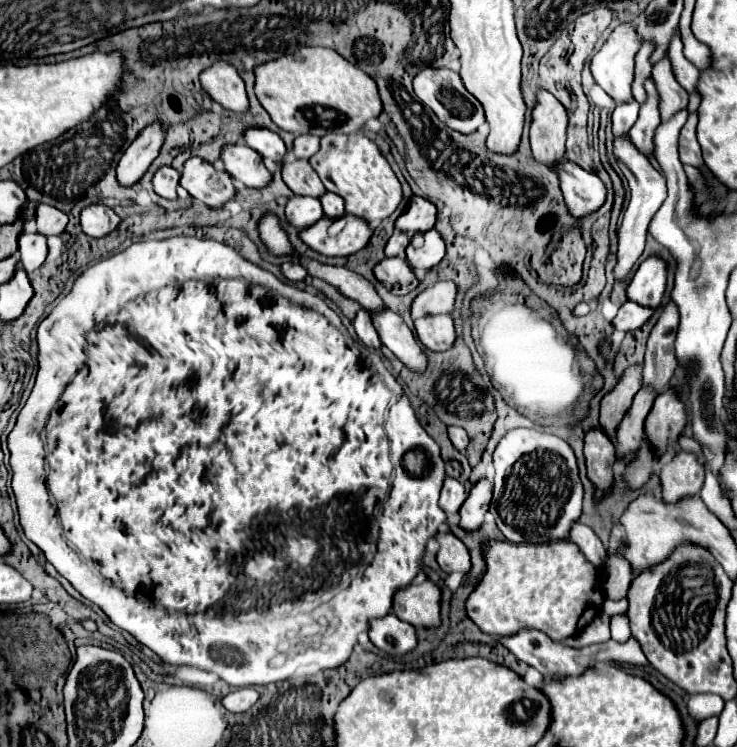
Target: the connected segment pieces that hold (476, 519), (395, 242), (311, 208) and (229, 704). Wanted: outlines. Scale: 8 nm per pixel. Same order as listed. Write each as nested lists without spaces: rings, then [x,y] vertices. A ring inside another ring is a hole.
[[[479,479],[469,491],[469,497],[463,503],[463,509],[459,509],[459,515],[461,515],[459,525],[467,531],[477,529],[483,523],[483,515],[489,509],[489,503],[491,503],[491,483],[489,479]]]
[[[395,231],[385,245],[385,255],[387,257],[405,257],[407,245],[409,245],[409,235],[401,233],[401,231]]]
[[[293,195],[291,199],[287,199],[285,217],[287,217],[287,221],[291,225],[297,227],[297,231],[301,231],[307,225],[313,225],[317,219],[321,219],[323,217],[323,209],[321,209],[319,199],[315,199],[315,197]]]
[[[243,687],[243,689],[235,689],[229,695],[225,695],[221,699],[221,703],[231,711],[231,713],[243,713],[247,711],[251,705],[255,705],[255,701],[259,699],[259,693],[253,687]]]

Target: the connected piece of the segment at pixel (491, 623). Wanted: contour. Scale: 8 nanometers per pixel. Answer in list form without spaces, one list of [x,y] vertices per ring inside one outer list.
[[[487,541],[483,545],[485,573],[465,601],[467,617],[489,635],[507,637],[523,627],[543,631],[553,641],[581,633],[601,611],[603,595],[595,567],[571,541],[509,543]]]

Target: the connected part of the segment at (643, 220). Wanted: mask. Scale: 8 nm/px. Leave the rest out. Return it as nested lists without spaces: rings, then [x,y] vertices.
[[[621,137],[615,139],[615,157],[619,161],[619,167],[623,171],[623,175],[629,181],[631,187],[631,201],[629,207],[623,215],[621,227],[619,227],[619,251],[617,251],[617,265],[615,265],[615,281],[623,281],[627,277],[627,273],[633,269],[633,265],[637,263],[637,259],[641,257],[643,249],[645,249],[645,239],[647,239],[647,225],[651,221],[651,217],[659,211],[659,205],[663,205],[665,197],[667,197],[667,187],[663,181],[663,175],[651,165],[651,161],[641,155],[629,141],[629,137]]]

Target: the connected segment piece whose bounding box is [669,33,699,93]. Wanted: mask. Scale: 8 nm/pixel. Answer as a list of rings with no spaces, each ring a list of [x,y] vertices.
[[[679,33],[671,41],[669,59],[671,59],[671,67],[673,67],[673,75],[675,75],[677,83],[687,93],[693,93],[695,91],[695,85],[697,85],[697,79],[699,79],[699,69],[685,59],[685,55],[683,55],[683,43],[681,43]]]

